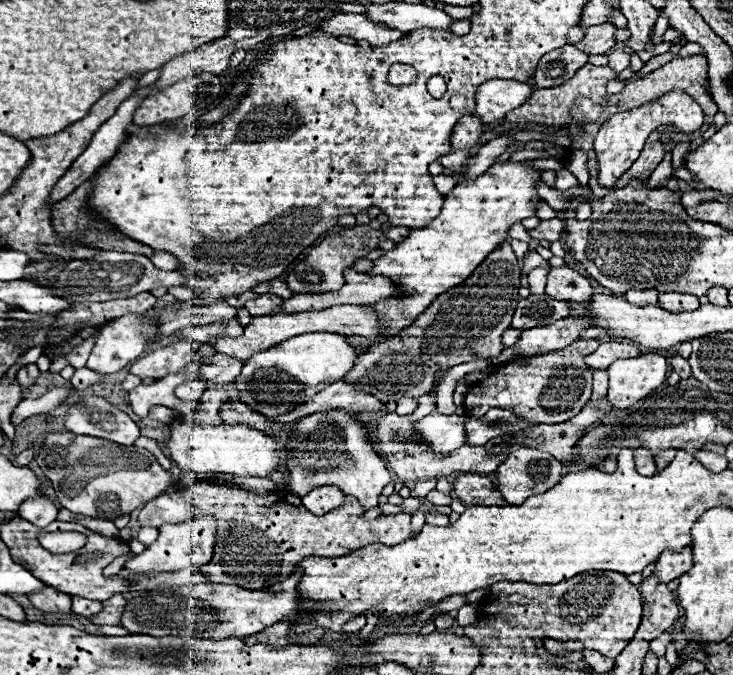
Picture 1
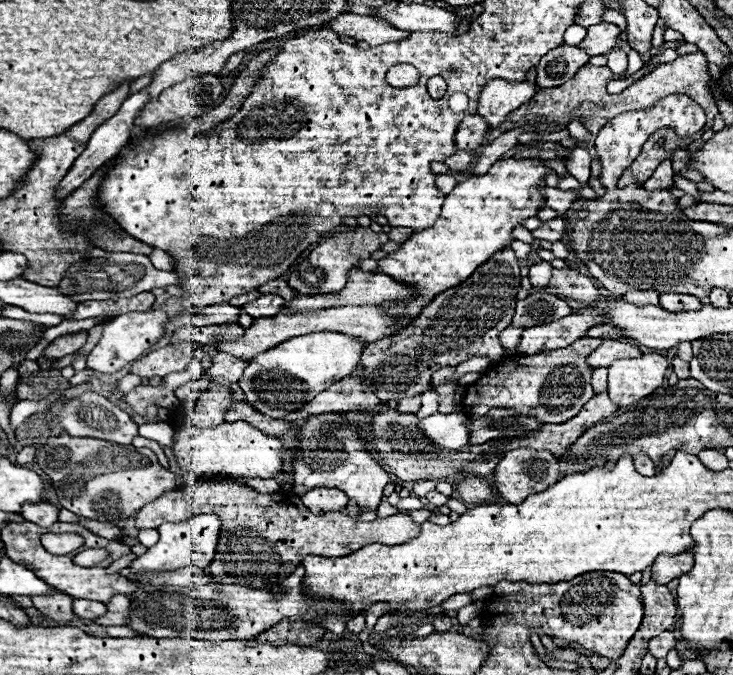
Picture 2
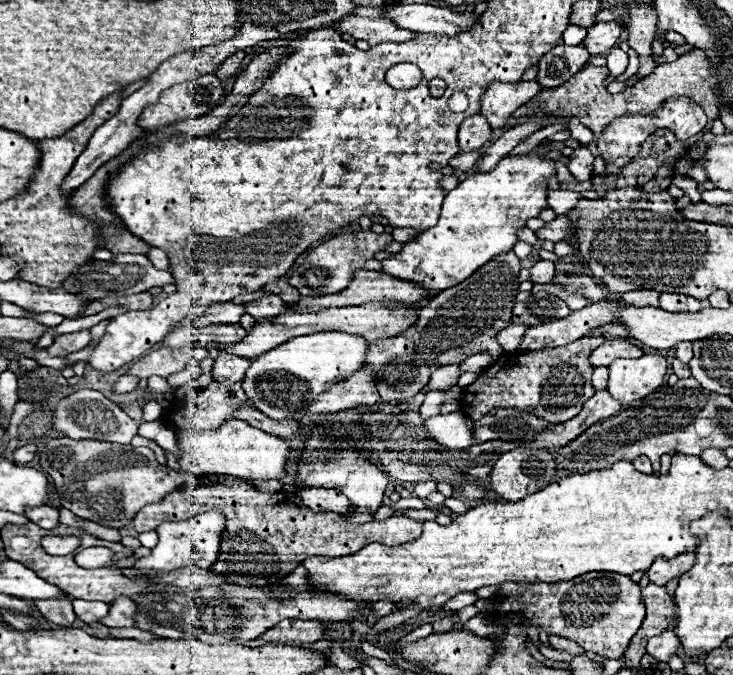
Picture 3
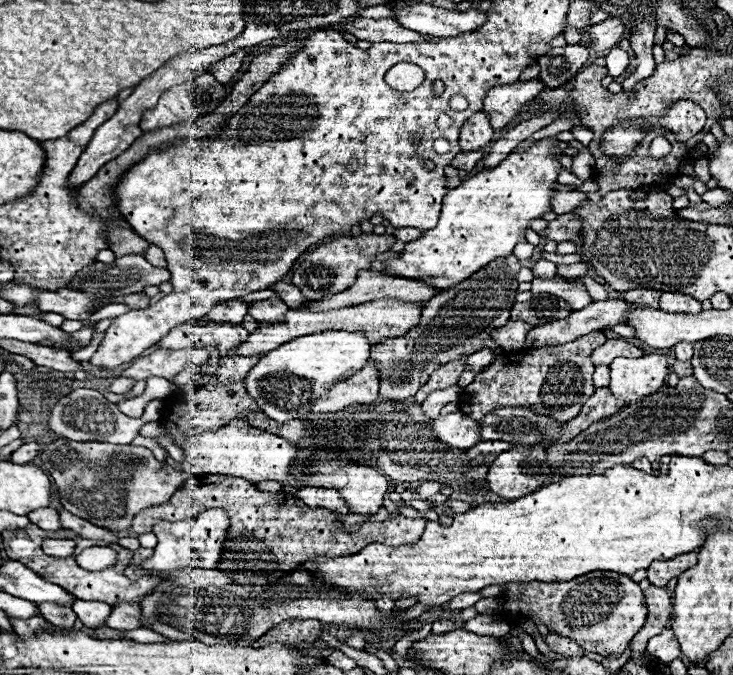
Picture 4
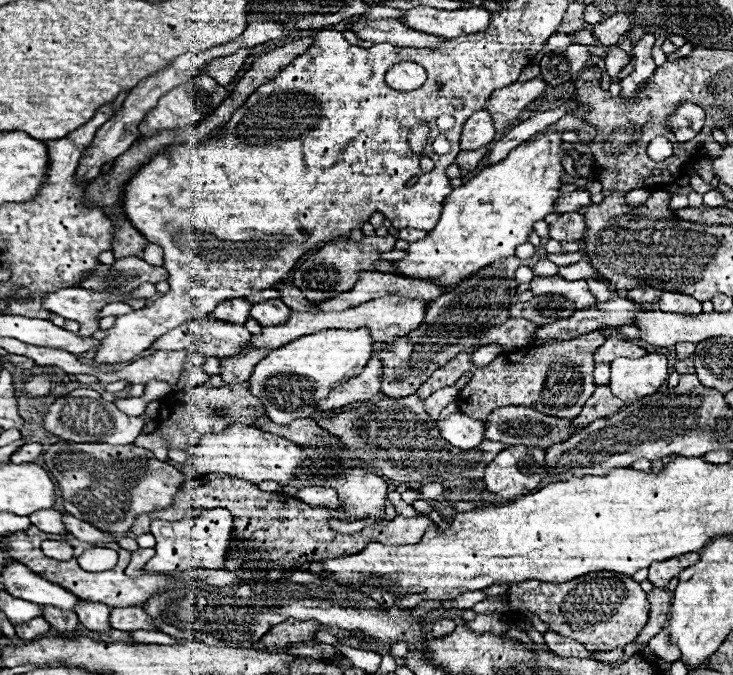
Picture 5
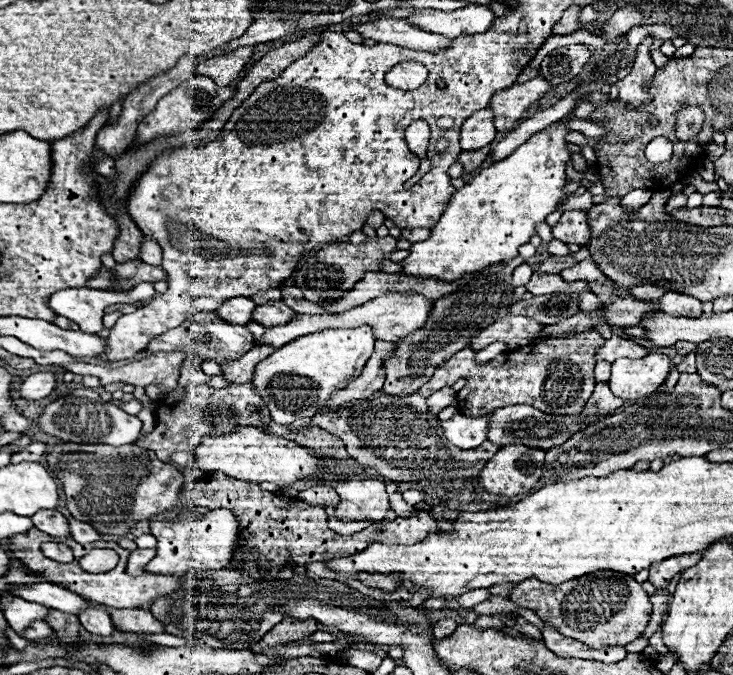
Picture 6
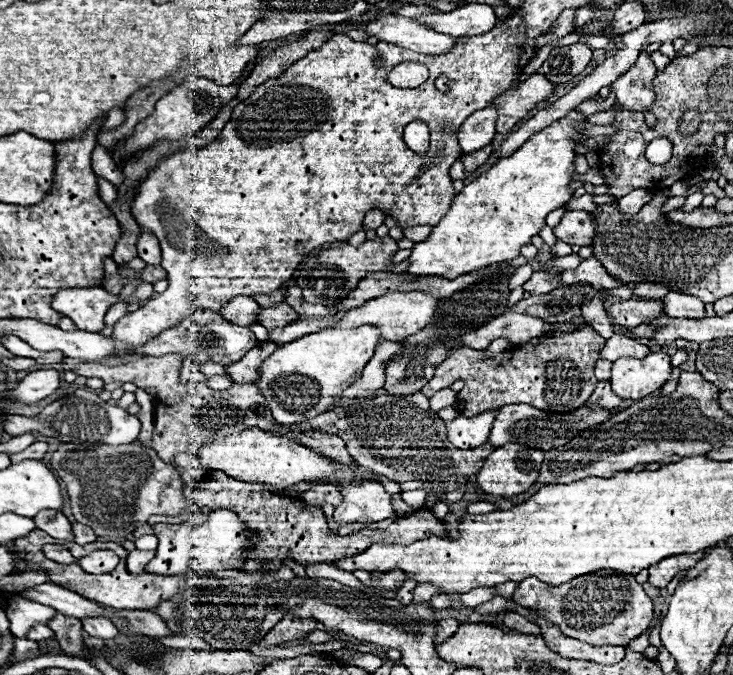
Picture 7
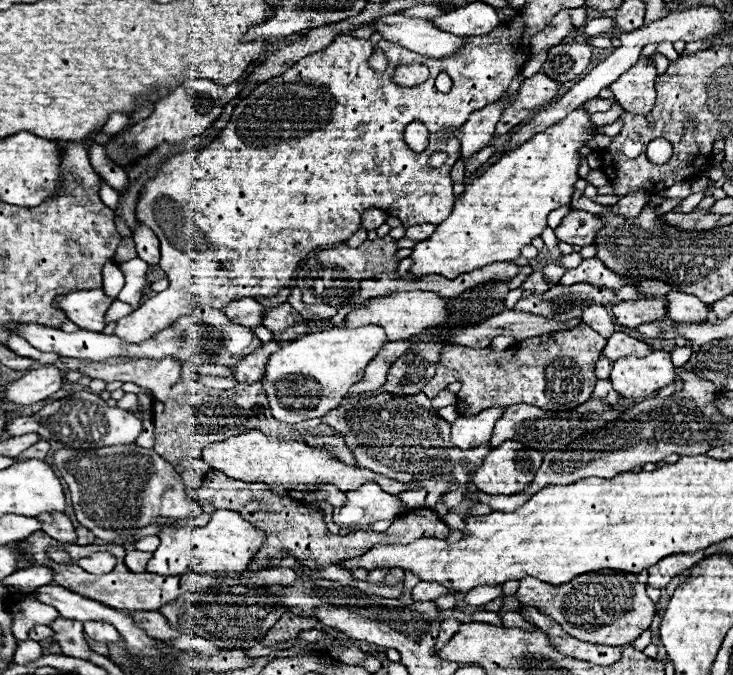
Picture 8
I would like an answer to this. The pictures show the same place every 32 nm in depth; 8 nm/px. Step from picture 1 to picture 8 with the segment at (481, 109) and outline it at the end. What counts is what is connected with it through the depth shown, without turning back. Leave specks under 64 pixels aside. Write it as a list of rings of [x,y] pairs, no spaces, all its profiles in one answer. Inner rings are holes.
[[[538,72],[532,78],[526,78],[520,86],[516,98],[512,104],[504,110],[500,122],[496,124],[496,136],[508,134],[516,124],[526,120],[534,110],[538,110],[542,104],[550,104],[558,94],[560,84],[556,80],[550,80],[546,74]]]

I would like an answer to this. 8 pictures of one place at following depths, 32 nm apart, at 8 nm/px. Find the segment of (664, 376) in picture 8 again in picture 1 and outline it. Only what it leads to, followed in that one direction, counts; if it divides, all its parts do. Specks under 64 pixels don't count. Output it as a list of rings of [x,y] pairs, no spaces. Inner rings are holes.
[[[660,354],[620,358],[608,368],[608,400],[614,408],[630,408],[666,380],[668,362]]]

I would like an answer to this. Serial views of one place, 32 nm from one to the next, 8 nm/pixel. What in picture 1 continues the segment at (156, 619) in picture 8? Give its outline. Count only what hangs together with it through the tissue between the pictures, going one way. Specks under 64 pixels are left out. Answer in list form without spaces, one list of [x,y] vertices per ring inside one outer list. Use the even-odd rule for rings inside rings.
[[[122,594],[110,598],[104,602],[104,612],[100,612],[98,616],[92,616],[90,622],[94,624],[110,624],[110,626],[118,626],[122,620],[122,614],[126,610],[126,600]]]

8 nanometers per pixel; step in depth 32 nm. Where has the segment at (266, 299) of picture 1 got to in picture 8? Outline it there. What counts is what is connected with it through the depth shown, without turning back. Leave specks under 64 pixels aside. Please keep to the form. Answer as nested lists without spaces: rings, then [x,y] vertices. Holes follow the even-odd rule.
[[[290,304],[270,308],[264,314],[264,326],[272,332],[284,332],[284,328],[292,328],[292,324],[300,324],[300,320],[304,318]]]

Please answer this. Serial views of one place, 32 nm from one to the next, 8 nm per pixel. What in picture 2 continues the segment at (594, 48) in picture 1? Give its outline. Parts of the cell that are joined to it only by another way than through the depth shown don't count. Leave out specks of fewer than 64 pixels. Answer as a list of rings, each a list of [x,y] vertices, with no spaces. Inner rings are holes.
[[[600,22],[600,24],[588,28],[586,38],[578,46],[584,48],[590,56],[608,54],[608,50],[612,50],[616,46],[618,36],[620,36],[620,28],[616,24]]]

